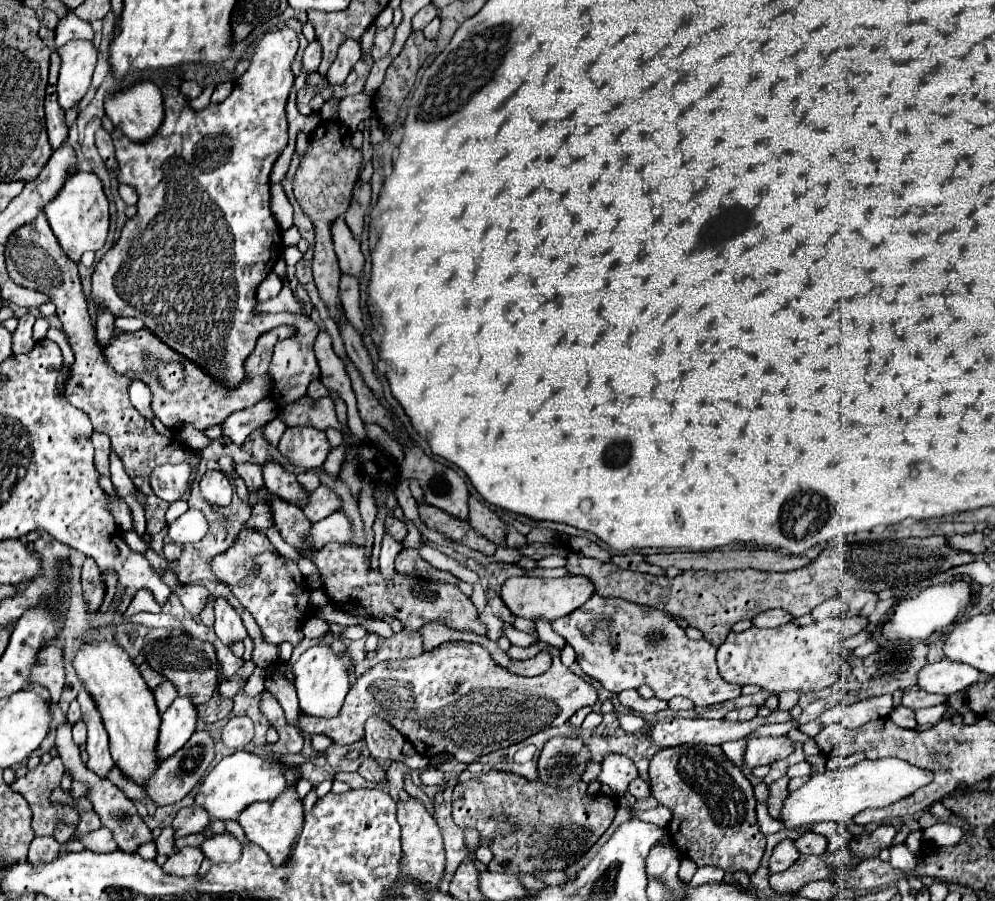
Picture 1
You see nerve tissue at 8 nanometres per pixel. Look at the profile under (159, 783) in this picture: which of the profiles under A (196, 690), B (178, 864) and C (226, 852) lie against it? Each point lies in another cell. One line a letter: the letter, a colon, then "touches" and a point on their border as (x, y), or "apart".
A: apart
B: apart
C: apart

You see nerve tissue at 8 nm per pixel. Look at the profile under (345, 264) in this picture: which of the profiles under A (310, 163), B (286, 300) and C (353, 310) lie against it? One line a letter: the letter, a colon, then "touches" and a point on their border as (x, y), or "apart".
A: touches (333, 244)
B: apart
C: touches (352, 275)

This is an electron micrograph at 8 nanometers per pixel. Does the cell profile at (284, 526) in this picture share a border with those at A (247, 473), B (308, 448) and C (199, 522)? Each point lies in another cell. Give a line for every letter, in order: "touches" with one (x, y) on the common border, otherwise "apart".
A: touches (256, 489)
B: apart
C: apart

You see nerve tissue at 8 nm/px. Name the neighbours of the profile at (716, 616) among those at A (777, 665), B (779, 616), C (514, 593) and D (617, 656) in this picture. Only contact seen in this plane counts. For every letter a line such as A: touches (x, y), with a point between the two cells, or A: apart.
A: touches (725, 639)
B: touches (774, 608)
C: touches (588, 579)
D: touches (633, 602)

